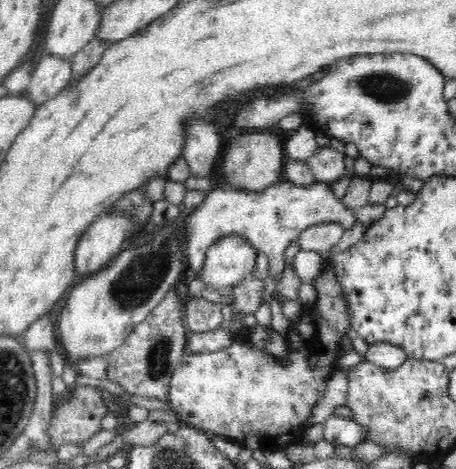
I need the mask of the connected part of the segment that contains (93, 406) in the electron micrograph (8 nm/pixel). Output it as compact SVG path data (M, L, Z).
M83 386L70 389L73 392L68 401L62 401L56 405L51 417L51 423L48 428L48 437L50 437L50 453L57 453L60 446L68 443L82 445L90 437L101 431L100 421L106 415L109 407L108 397L105 390L100 387Z

